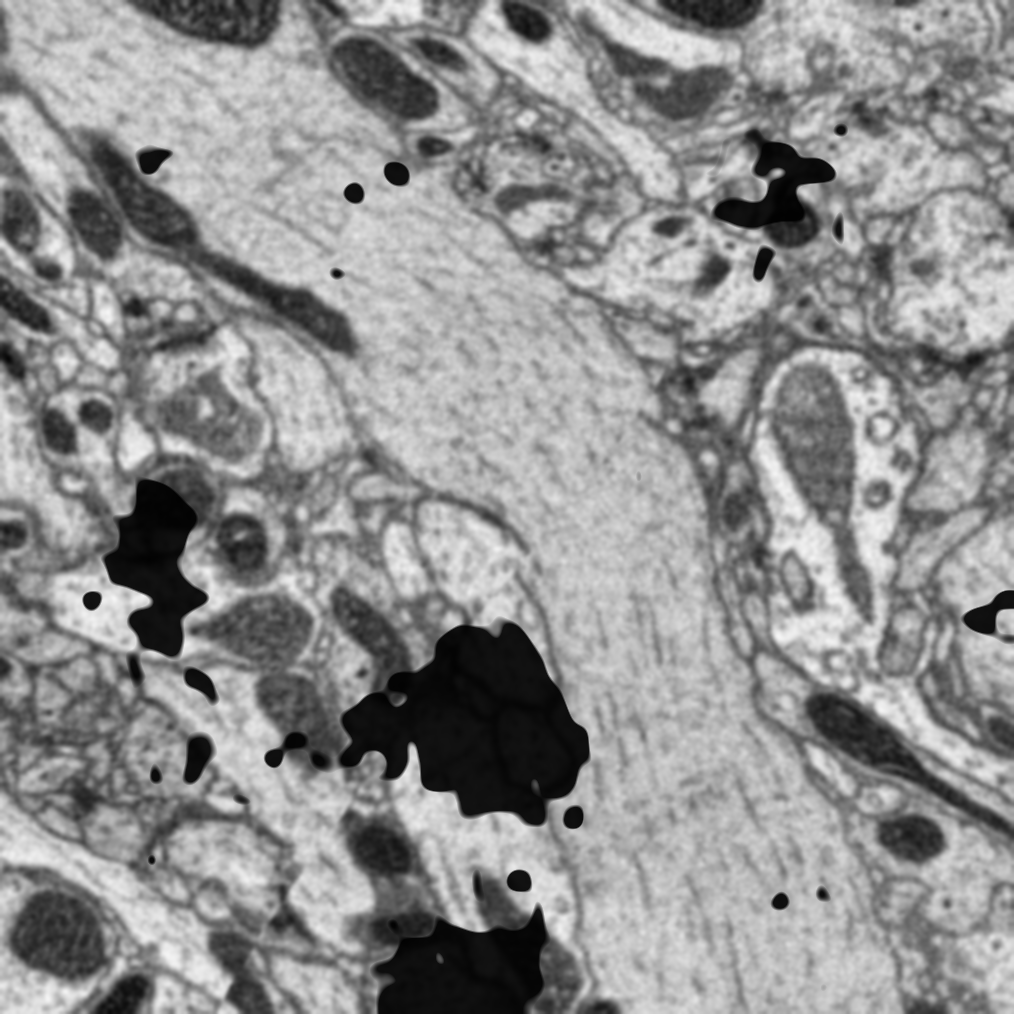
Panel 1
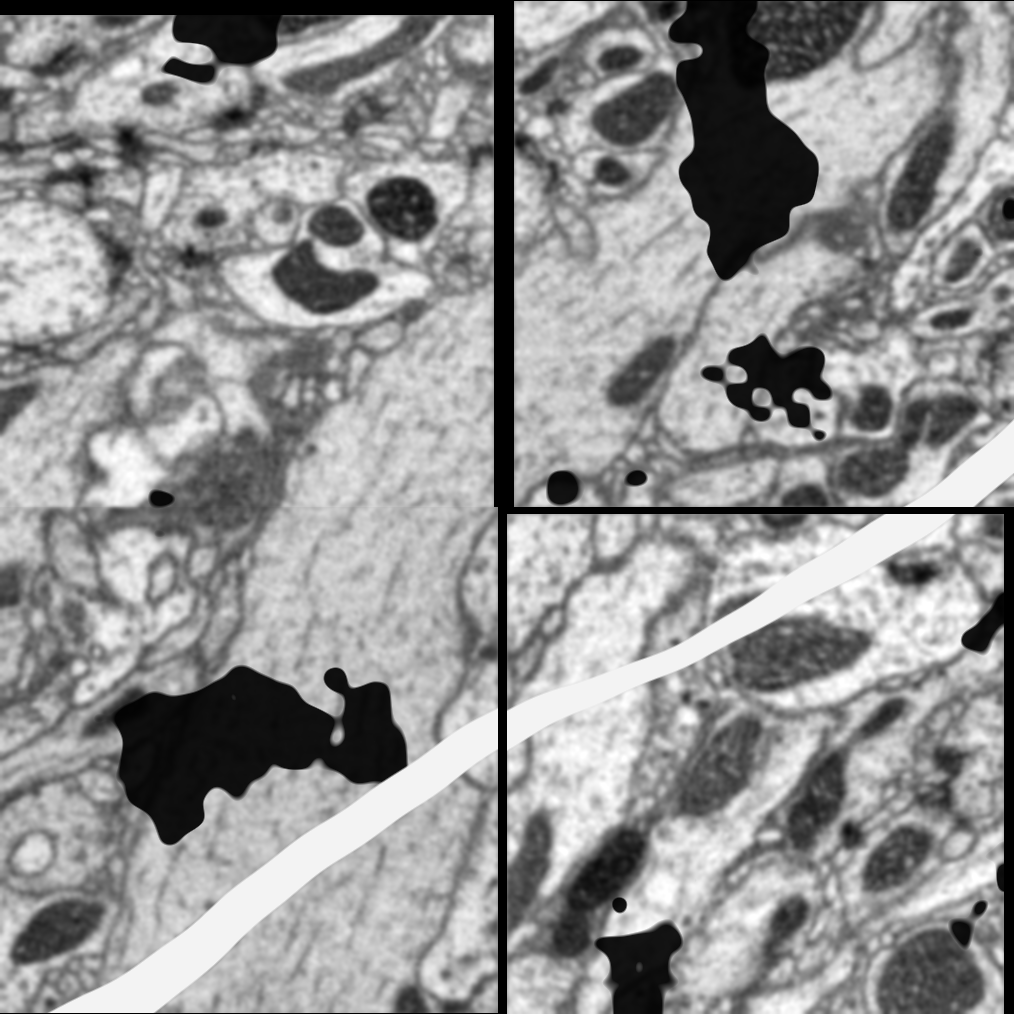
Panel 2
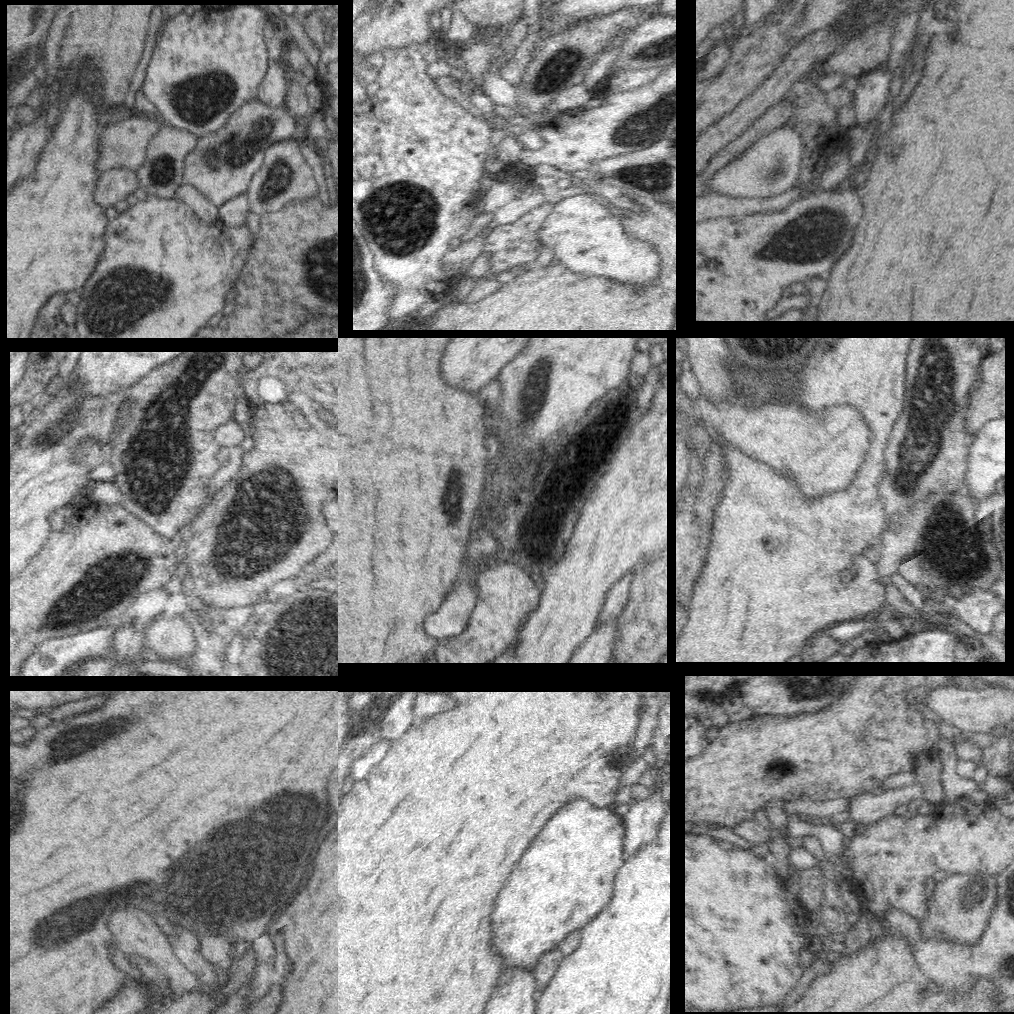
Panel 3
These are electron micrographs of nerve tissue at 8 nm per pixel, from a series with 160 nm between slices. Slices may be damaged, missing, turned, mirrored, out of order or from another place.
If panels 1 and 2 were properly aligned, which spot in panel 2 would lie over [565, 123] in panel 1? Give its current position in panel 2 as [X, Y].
[449, 122]

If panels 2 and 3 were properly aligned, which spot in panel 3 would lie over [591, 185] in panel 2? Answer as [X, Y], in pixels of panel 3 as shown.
[593, 182]

